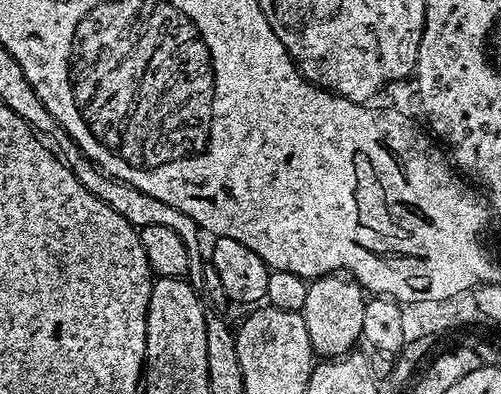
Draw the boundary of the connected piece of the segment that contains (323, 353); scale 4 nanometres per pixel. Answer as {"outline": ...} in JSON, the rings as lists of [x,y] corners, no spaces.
{"outline":[[[343,274],[323,275],[309,282],[303,317],[310,333],[310,345],[320,357],[339,357],[349,354],[362,339],[362,317],[366,292],[355,279]]]}

